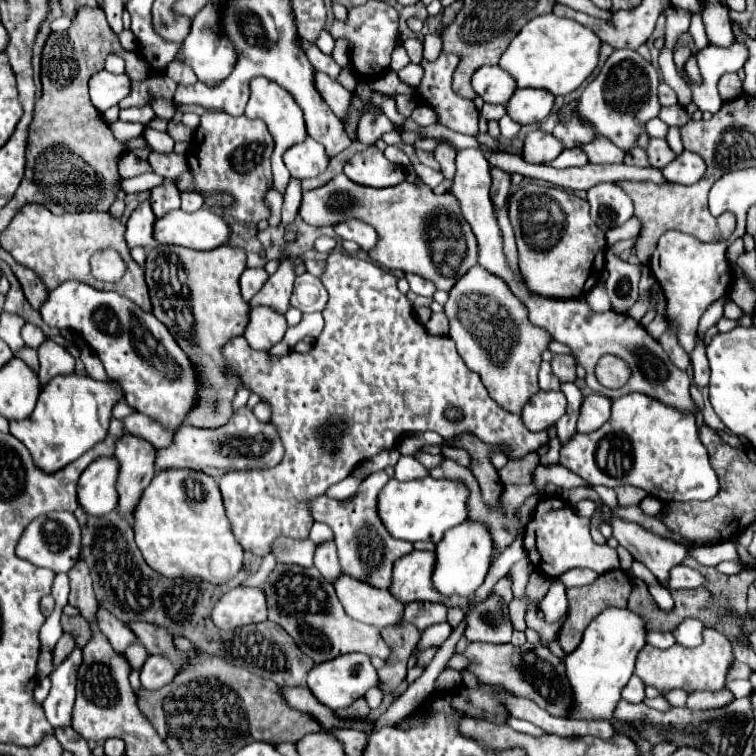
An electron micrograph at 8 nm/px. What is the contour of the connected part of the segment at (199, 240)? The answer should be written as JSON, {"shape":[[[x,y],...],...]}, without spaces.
{"shape":[[[201,208],[193,214],[173,210],[153,224],[153,238],[161,244],[177,244],[193,250],[211,250],[227,242],[227,222],[209,208]]]}

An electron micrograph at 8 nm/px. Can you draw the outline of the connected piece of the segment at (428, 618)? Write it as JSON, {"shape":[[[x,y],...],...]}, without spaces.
{"shape":[[[411,602],[405,606],[405,620],[413,622],[421,632],[437,622],[445,622],[447,606],[439,602]]]}

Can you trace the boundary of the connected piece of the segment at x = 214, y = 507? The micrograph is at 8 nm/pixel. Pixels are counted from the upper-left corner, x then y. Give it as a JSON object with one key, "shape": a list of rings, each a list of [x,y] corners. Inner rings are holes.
{"shape":[[[163,470],[145,488],[133,514],[135,542],[153,570],[167,578],[201,578],[225,584],[243,568],[243,548],[233,536],[219,484],[193,470]]]}

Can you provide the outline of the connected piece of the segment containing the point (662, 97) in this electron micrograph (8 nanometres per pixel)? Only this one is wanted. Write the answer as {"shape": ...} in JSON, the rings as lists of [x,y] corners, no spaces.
{"shape":[[[665,82],[659,84],[659,104],[661,106],[673,106],[673,104],[677,104],[677,94]]]}

